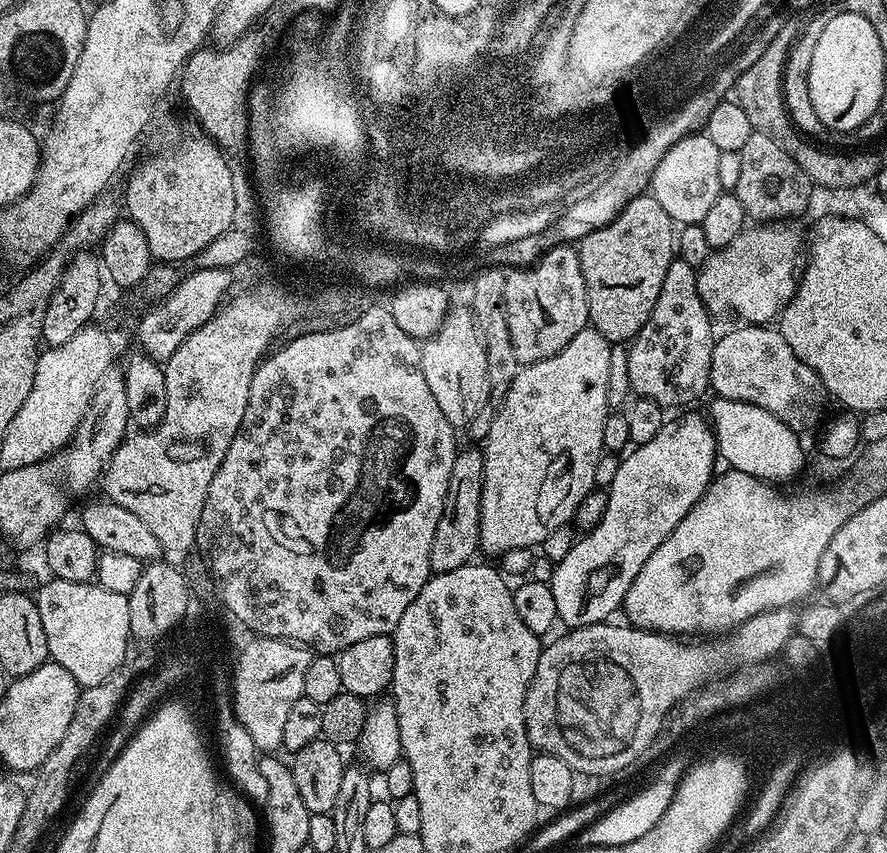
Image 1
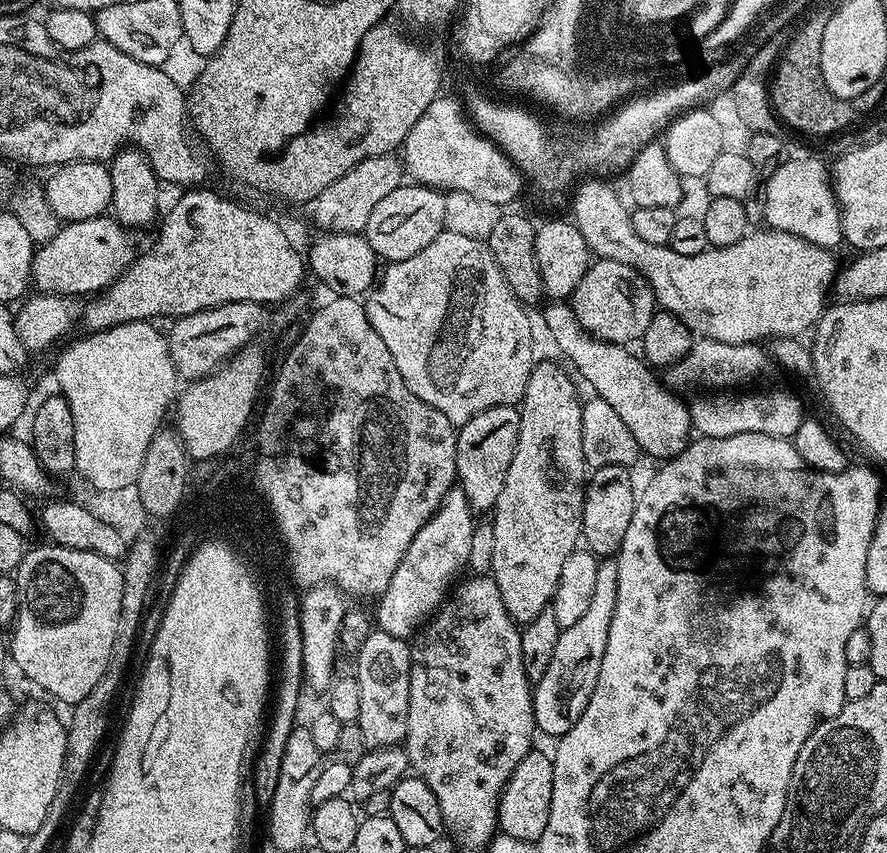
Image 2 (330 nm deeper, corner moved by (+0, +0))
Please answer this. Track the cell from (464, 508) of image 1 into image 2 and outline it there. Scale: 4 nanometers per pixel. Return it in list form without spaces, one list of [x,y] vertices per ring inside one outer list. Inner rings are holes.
[[[513,405],[494,406],[490,410],[482,410],[470,422],[459,425],[456,434],[456,478],[458,487],[465,492],[473,513],[491,513],[498,502],[498,494],[502,494],[502,482],[506,470],[510,470],[510,458],[514,458],[514,450],[518,446],[518,426],[520,425],[519,411]]]

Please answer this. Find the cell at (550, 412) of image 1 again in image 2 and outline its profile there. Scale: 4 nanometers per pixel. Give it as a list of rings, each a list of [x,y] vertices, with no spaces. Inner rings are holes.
[[[597,259],[589,263],[586,274],[582,274],[582,282],[578,282],[578,286],[572,291],[570,303],[576,321],[591,336],[625,346],[631,345],[631,340],[642,340],[652,316],[658,311],[656,296],[644,275],[613,260]]]

